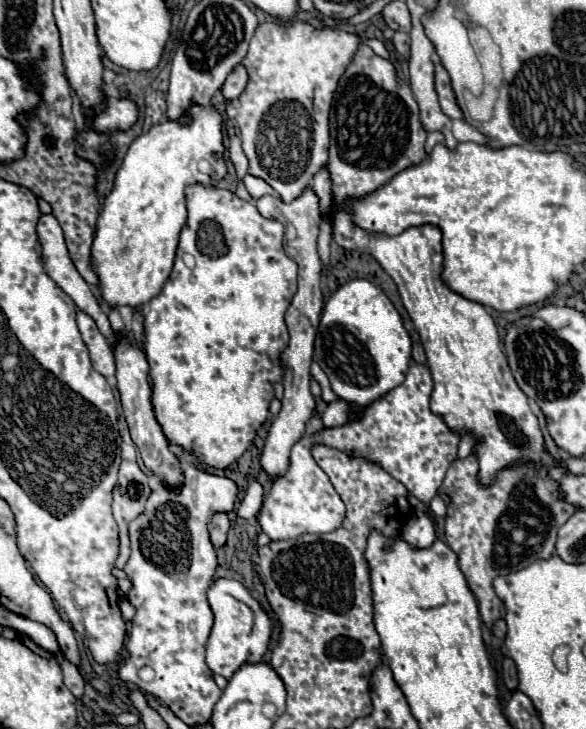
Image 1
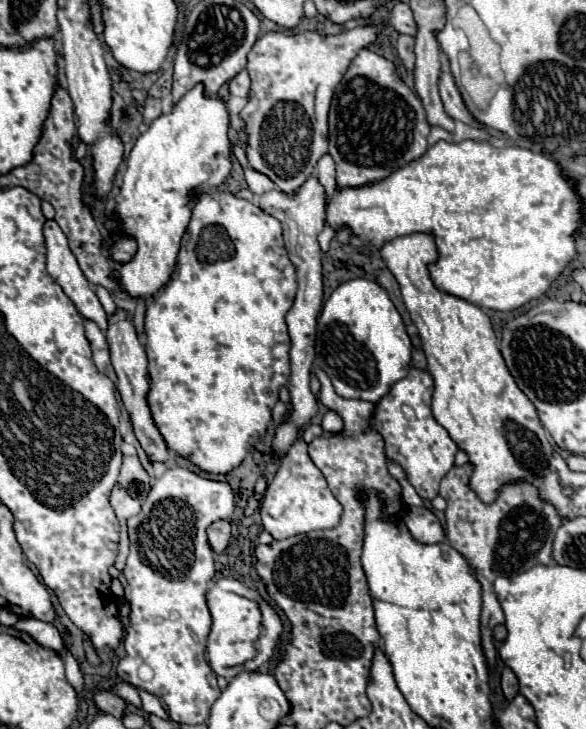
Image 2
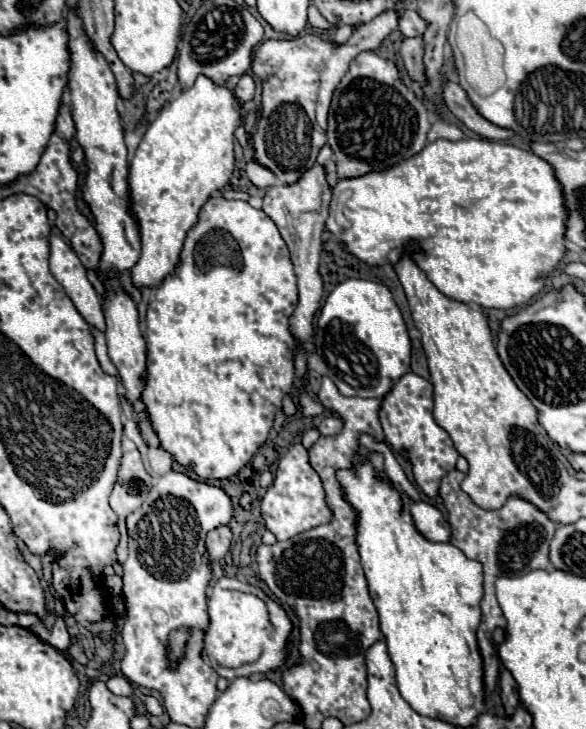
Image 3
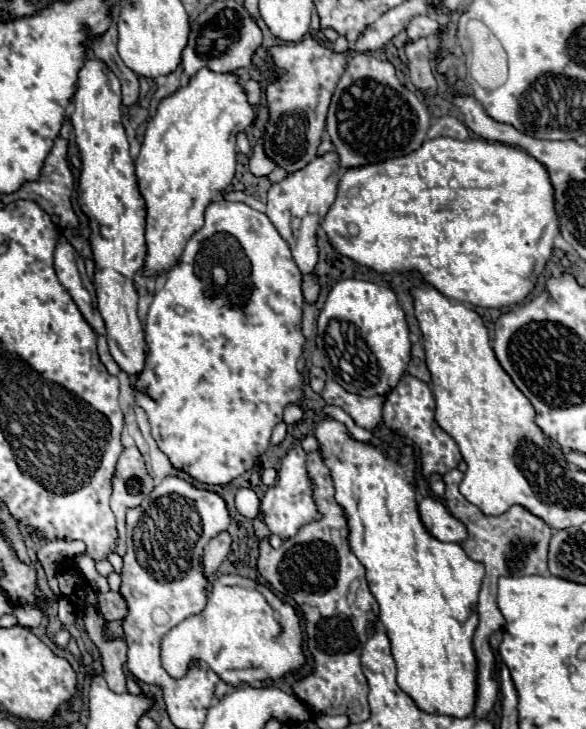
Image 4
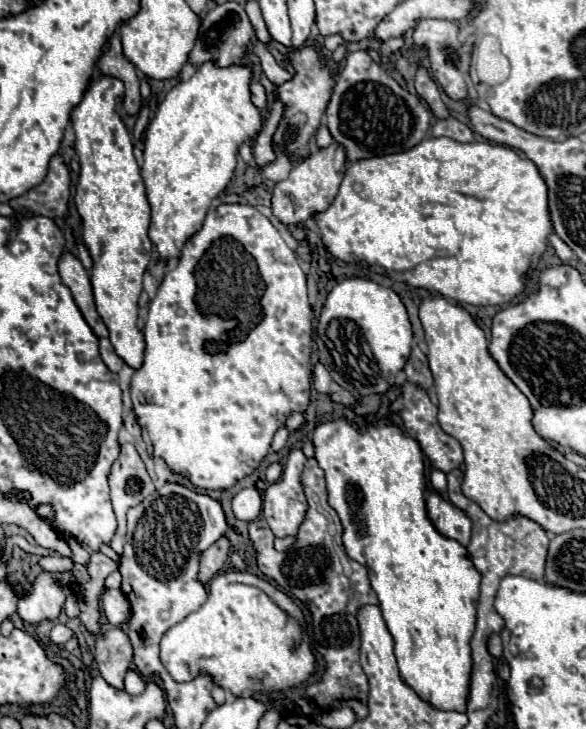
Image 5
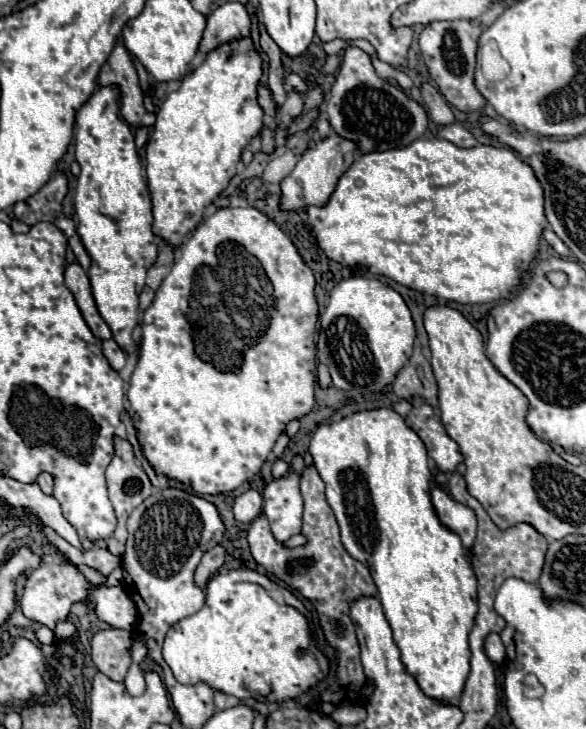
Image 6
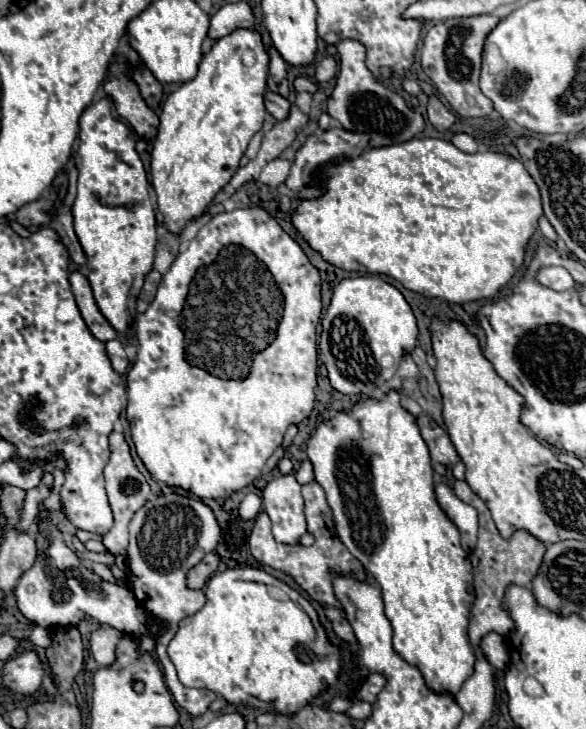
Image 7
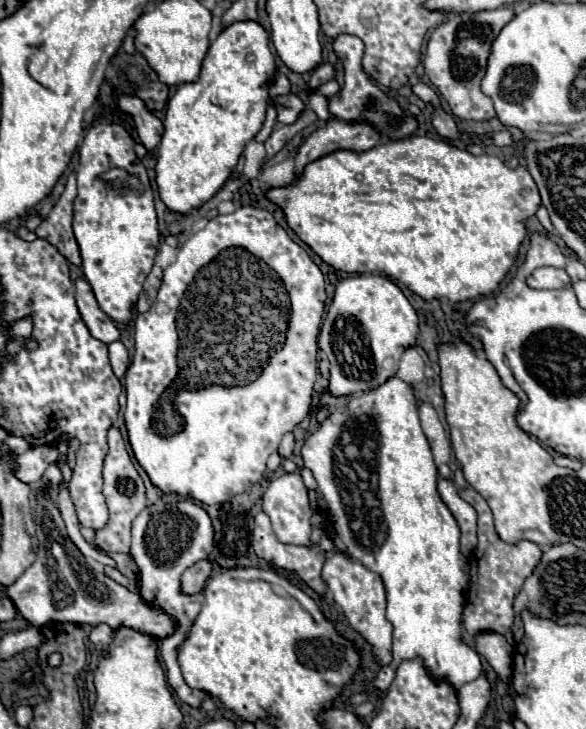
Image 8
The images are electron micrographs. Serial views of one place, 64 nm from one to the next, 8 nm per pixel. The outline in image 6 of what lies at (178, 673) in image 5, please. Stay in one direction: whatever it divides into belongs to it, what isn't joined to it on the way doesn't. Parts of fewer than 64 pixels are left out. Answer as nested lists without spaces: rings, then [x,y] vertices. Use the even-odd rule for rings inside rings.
[[[239,568],[227,573],[216,574],[216,576],[210,578],[210,582],[206,586],[204,608],[198,610],[196,614],[188,616],[188,618],[184,618],[184,620],[180,620],[178,624],[174,624],[168,630],[168,634],[164,638],[164,646],[162,646],[164,662],[170,666],[174,678],[180,684],[206,682],[216,690],[238,696],[240,700],[253,697],[248,690],[260,694],[262,698],[266,696],[266,700],[270,700],[270,702],[296,698],[328,674],[328,662],[320,654],[320,650],[314,646],[314,642],[310,638],[308,622],[298,610],[302,614],[308,614],[304,604],[290,590],[280,588],[270,578],[266,578],[264,574],[258,574],[258,571]],[[264,588],[280,592],[288,606],[274,602],[266,594]]]

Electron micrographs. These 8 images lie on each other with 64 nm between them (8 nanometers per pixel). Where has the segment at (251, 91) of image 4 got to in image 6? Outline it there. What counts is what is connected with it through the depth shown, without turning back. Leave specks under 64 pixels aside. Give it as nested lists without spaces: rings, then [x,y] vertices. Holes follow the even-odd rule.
[[[258,86],[258,104],[260,108],[268,114],[268,116],[274,116],[276,114],[276,108],[274,108],[274,102],[272,102],[272,94],[266,86]]]

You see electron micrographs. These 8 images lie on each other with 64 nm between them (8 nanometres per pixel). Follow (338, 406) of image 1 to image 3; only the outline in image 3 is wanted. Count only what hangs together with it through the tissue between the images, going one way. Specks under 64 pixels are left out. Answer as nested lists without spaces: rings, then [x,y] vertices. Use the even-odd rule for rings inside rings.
[[[324,418],[322,420],[322,424],[320,424],[320,432],[324,434],[324,436],[332,436],[332,434],[336,434],[336,432],[340,432],[340,428],[342,428],[342,420],[340,418]]]

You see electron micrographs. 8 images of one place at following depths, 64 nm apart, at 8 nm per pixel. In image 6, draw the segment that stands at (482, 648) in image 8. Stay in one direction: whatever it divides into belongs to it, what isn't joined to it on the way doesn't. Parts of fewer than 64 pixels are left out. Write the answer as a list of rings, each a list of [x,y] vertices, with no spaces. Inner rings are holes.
[[[498,634],[488,636],[488,640],[484,642],[484,650],[486,650],[486,656],[496,664],[502,664],[506,660],[506,650],[504,650],[504,644]]]

